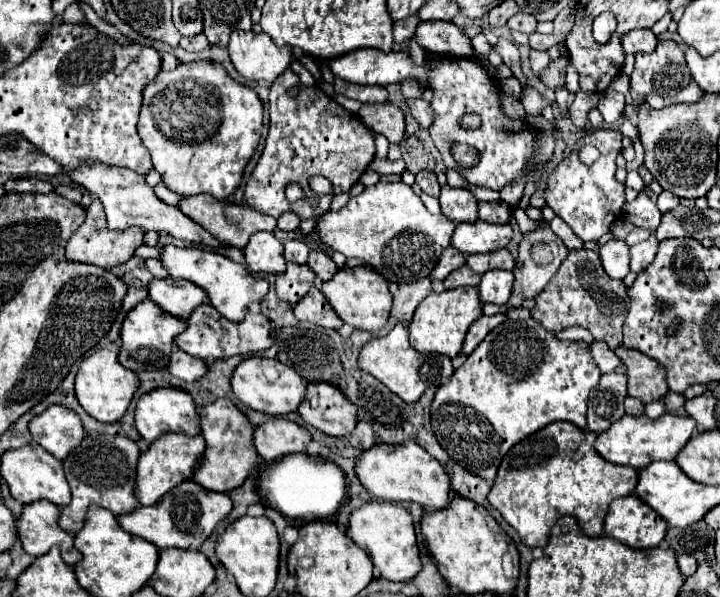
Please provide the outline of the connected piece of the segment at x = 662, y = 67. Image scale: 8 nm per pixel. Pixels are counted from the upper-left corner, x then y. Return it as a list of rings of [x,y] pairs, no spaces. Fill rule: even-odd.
[[[660,40],[652,54],[636,54],[630,86],[636,94],[674,96],[690,82],[684,52],[674,40]]]

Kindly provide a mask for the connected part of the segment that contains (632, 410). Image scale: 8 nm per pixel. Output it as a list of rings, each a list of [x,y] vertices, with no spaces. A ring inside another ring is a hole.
[[[626,396],[626,414],[630,416],[640,416],[644,414],[644,404],[638,400],[638,398],[632,398],[632,396]]]

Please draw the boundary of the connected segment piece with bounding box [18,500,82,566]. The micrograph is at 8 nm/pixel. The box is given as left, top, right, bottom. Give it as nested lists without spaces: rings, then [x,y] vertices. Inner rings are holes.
[[[48,500],[26,504],[18,520],[20,540],[24,544],[24,550],[34,558],[44,556],[56,544],[62,550],[62,560],[68,566],[76,566],[76,562],[82,556],[74,548],[74,536],[60,530],[58,516],[60,516],[60,506]]]

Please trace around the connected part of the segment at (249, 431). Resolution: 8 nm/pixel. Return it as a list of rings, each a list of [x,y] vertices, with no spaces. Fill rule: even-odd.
[[[220,398],[204,408],[198,408],[198,414],[200,414],[202,436],[206,440],[206,452],[196,466],[192,480],[198,482],[200,486],[204,486],[206,490],[226,494],[226,492],[242,486],[246,482],[246,478],[252,474],[252,470],[256,468],[256,462],[258,462],[258,454],[254,448],[256,426],[228,398]]]

